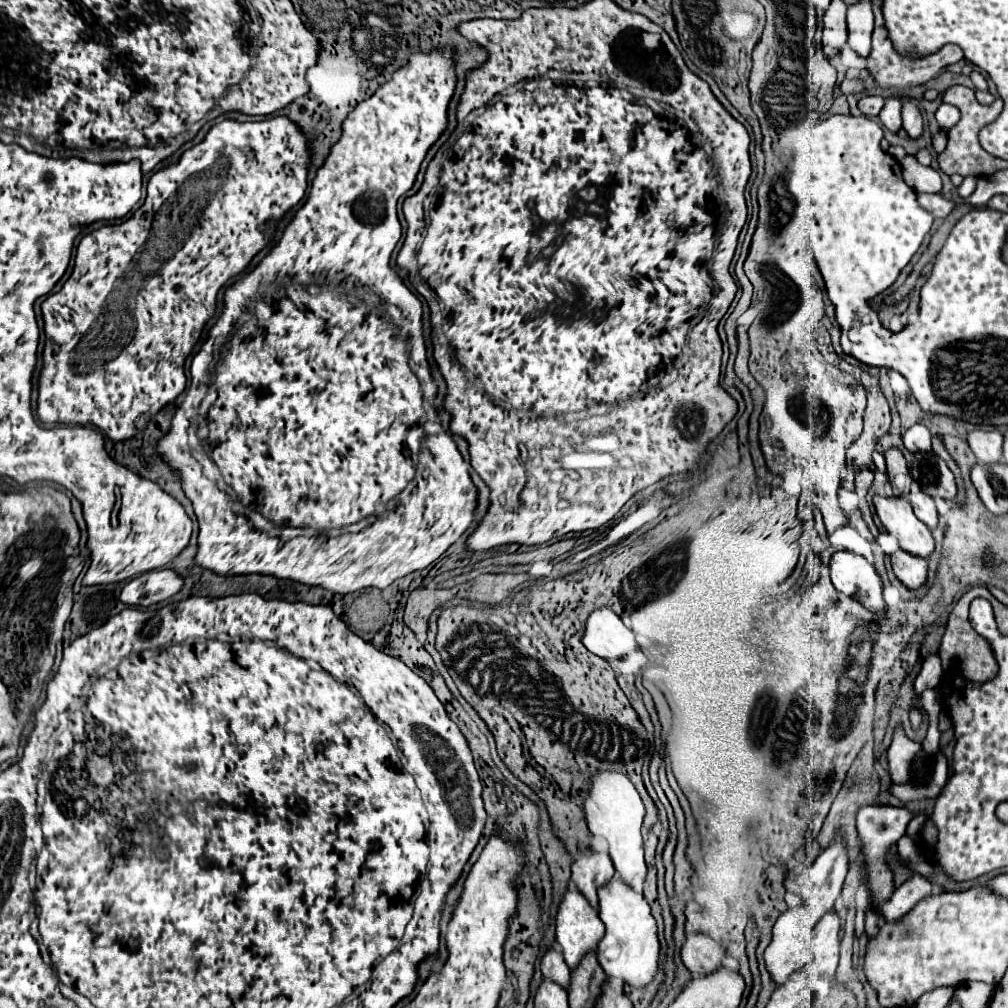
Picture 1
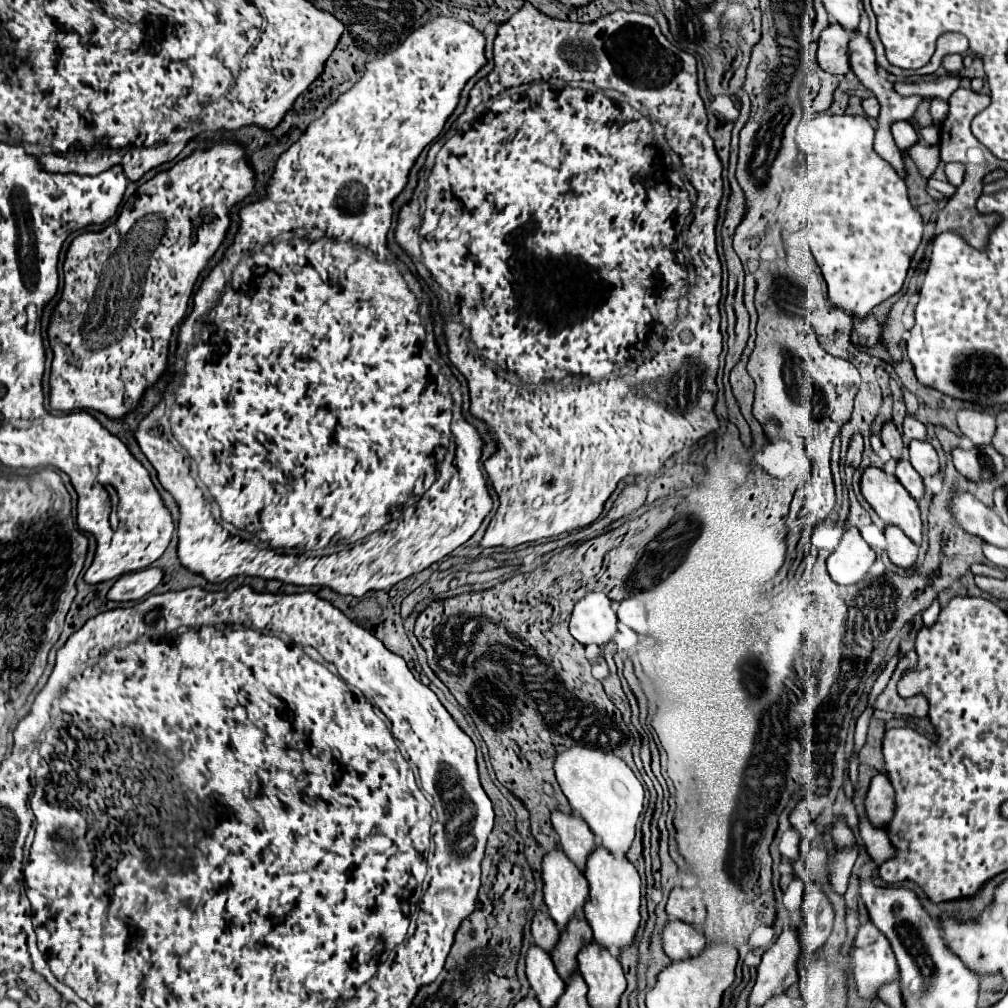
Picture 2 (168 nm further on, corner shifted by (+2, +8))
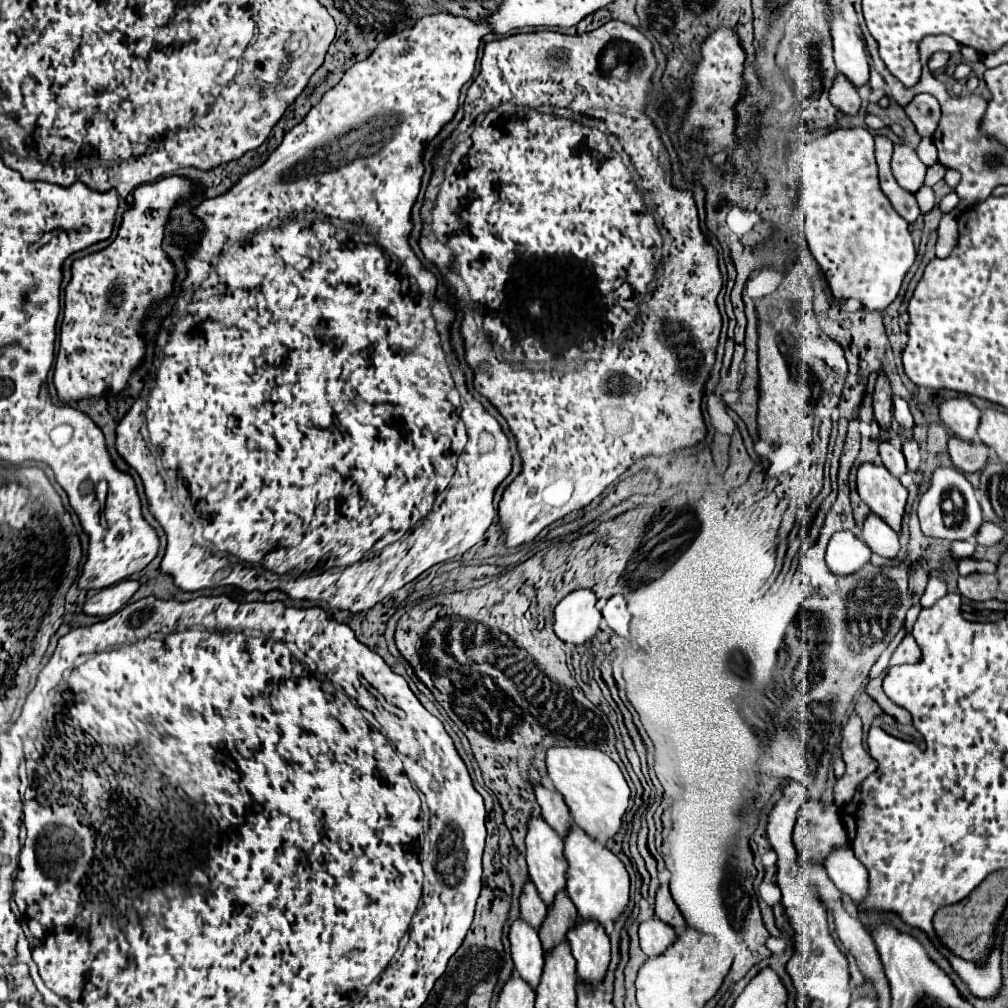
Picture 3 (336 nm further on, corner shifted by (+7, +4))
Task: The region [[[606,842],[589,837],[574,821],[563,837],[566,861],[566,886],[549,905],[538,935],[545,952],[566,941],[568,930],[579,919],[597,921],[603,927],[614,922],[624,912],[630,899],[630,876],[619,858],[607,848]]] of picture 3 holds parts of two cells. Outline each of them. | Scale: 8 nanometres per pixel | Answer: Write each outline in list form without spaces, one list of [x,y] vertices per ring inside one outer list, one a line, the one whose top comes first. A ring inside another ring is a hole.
[[[574,821],[563,837],[566,861],[565,891],[577,907],[580,919],[597,921],[603,927],[624,912],[630,899],[630,876],[619,858],[607,848],[606,842],[589,837]]]
[[[565,889],[557,892],[538,929],[544,951],[548,952],[554,949],[556,944],[566,941],[568,930],[575,926],[579,919],[577,907],[570,901]]]

